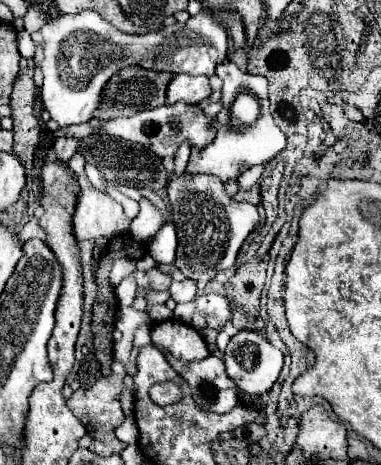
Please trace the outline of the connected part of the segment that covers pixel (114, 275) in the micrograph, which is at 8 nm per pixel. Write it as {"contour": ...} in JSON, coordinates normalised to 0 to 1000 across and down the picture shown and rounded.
{"contour":[[[333,555],[307,559],[307,563],[297,568],[297,576],[291,576],[291,594],[286,594],[286,598],[291,598],[291,611],[297,611],[297,615],[312,615],[318,602],[333,598],[349,581],[354,581],[354,559],[333,559]]]}

